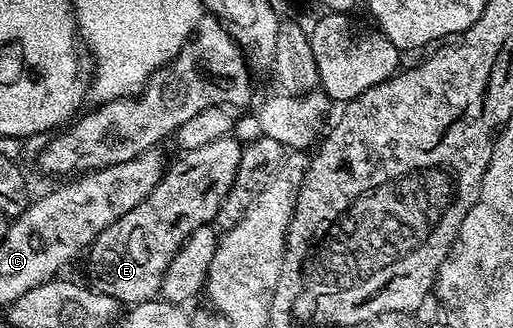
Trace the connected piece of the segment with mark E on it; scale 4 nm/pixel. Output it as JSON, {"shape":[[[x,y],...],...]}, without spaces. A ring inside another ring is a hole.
{"shape":[[[226,136],[219,140],[211,140],[211,144],[203,144],[201,148],[195,148],[194,150],[186,150],[180,156],[181,159],[177,163],[170,165],[166,169],[165,174],[158,182],[158,186],[154,188],[150,195],[147,196],[142,203],[136,204],[135,208],[127,212],[125,216],[120,216],[119,220],[115,220],[110,227],[104,228],[99,232],[96,239],[94,239],[91,246],[88,247],[87,254],[93,263],[89,266],[89,278],[92,289],[97,290],[100,294],[106,294],[111,296],[118,304],[136,304],[139,302],[147,302],[156,299],[161,292],[161,285],[163,284],[163,276],[167,272],[167,268],[171,264],[171,260],[177,257],[177,253],[180,252],[181,246],[191,236],[191,232],[195,232],[195,228],[200,226],[208,226],[216,219],[219,208],[223,204],[223,200],[227,196],[227,192],[231,188],[231,184],[235,180],[235,172],[239,168],[239,160],[241,159],[241,151],[243,149],[242,143],[236,142],[236,137]]]}

